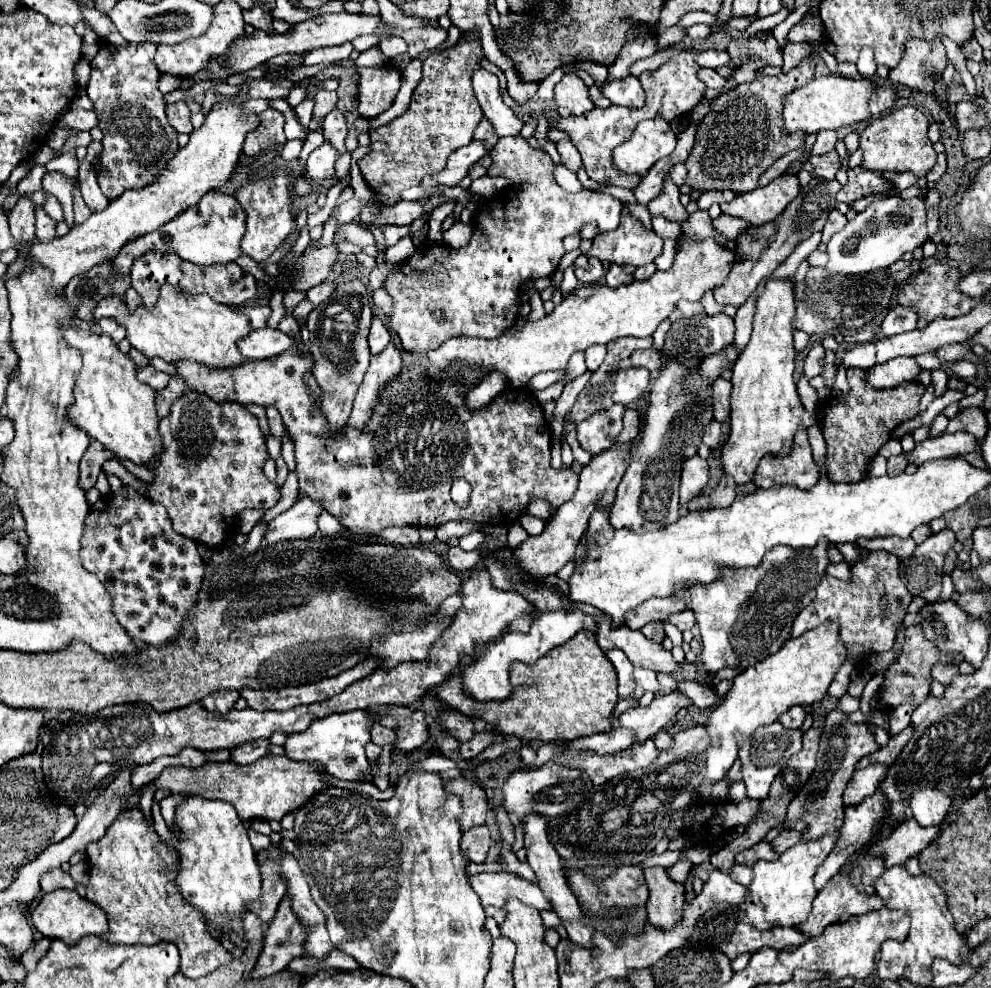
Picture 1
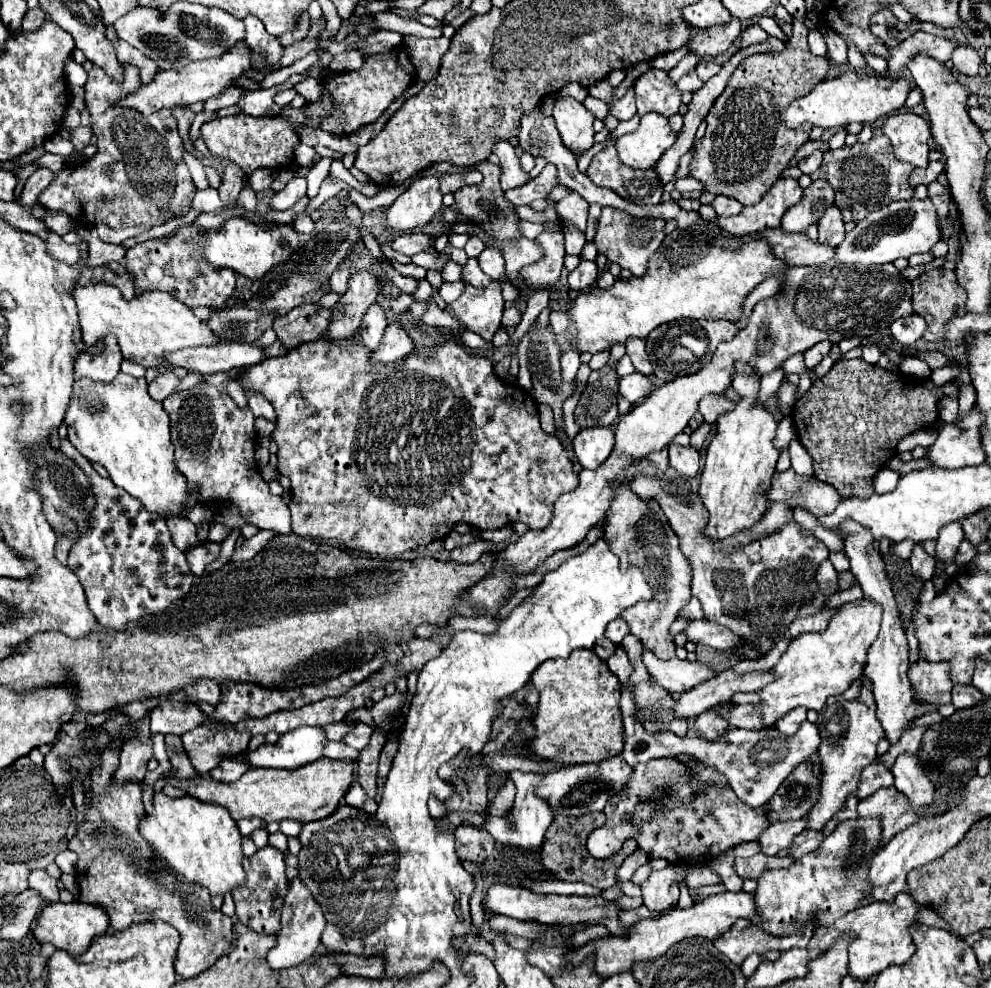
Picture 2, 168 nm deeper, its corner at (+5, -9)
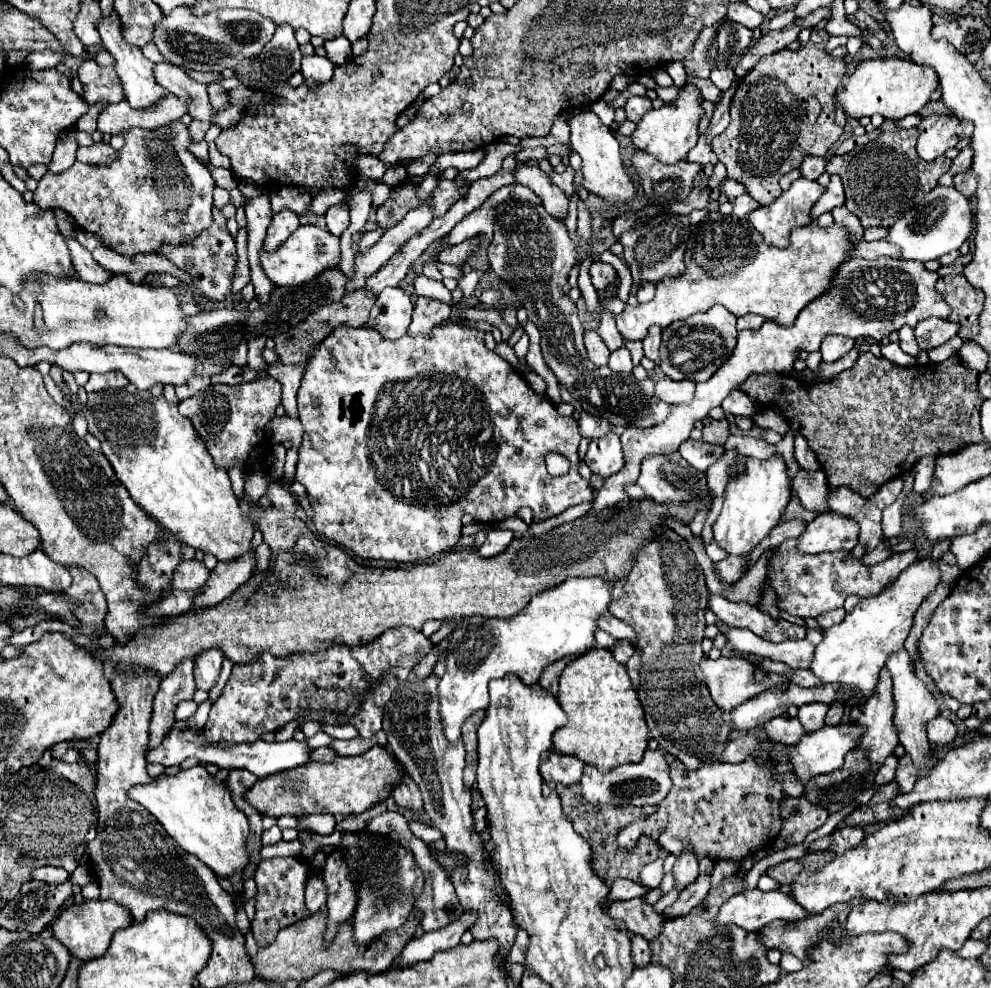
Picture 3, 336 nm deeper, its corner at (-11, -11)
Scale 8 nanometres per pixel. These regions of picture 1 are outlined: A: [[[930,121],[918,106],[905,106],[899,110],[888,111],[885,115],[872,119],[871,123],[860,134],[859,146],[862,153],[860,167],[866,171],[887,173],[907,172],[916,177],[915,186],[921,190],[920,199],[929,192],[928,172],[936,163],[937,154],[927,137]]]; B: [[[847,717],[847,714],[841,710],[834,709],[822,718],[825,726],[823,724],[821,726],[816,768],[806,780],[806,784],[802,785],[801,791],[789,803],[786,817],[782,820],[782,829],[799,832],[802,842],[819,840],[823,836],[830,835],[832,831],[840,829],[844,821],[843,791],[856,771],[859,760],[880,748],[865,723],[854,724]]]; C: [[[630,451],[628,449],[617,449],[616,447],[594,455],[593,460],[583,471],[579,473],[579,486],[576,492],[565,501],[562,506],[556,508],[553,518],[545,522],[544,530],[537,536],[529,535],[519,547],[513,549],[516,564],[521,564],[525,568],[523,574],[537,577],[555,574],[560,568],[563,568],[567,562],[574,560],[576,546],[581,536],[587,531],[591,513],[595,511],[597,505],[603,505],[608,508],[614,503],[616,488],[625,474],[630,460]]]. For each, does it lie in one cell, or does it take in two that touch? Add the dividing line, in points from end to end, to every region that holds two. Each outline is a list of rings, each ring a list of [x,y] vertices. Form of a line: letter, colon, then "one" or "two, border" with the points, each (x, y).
A: one
B: one
C: one

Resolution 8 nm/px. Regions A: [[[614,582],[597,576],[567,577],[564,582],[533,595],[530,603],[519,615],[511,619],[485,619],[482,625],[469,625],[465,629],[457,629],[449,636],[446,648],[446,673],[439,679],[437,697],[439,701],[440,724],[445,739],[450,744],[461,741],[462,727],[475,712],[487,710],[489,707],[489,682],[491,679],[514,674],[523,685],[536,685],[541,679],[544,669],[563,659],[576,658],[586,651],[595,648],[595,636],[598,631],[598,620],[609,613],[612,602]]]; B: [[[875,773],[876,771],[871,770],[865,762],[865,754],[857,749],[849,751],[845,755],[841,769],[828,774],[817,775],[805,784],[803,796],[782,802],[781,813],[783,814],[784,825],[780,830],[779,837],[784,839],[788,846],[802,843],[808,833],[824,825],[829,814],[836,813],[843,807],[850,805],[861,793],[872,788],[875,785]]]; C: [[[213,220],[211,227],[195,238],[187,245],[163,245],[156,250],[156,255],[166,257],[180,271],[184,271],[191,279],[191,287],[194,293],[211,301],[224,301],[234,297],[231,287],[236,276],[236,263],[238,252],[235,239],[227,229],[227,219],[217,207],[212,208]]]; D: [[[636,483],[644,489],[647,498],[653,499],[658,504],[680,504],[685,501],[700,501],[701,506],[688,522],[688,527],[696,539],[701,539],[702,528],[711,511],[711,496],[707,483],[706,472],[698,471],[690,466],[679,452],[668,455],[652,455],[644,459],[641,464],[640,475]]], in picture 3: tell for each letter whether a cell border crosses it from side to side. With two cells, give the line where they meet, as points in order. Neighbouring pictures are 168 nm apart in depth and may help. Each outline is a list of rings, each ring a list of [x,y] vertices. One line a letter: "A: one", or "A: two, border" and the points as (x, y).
A: one
B: two, border (802, 797), (822, 806), (829, 813)
C: one
D: one

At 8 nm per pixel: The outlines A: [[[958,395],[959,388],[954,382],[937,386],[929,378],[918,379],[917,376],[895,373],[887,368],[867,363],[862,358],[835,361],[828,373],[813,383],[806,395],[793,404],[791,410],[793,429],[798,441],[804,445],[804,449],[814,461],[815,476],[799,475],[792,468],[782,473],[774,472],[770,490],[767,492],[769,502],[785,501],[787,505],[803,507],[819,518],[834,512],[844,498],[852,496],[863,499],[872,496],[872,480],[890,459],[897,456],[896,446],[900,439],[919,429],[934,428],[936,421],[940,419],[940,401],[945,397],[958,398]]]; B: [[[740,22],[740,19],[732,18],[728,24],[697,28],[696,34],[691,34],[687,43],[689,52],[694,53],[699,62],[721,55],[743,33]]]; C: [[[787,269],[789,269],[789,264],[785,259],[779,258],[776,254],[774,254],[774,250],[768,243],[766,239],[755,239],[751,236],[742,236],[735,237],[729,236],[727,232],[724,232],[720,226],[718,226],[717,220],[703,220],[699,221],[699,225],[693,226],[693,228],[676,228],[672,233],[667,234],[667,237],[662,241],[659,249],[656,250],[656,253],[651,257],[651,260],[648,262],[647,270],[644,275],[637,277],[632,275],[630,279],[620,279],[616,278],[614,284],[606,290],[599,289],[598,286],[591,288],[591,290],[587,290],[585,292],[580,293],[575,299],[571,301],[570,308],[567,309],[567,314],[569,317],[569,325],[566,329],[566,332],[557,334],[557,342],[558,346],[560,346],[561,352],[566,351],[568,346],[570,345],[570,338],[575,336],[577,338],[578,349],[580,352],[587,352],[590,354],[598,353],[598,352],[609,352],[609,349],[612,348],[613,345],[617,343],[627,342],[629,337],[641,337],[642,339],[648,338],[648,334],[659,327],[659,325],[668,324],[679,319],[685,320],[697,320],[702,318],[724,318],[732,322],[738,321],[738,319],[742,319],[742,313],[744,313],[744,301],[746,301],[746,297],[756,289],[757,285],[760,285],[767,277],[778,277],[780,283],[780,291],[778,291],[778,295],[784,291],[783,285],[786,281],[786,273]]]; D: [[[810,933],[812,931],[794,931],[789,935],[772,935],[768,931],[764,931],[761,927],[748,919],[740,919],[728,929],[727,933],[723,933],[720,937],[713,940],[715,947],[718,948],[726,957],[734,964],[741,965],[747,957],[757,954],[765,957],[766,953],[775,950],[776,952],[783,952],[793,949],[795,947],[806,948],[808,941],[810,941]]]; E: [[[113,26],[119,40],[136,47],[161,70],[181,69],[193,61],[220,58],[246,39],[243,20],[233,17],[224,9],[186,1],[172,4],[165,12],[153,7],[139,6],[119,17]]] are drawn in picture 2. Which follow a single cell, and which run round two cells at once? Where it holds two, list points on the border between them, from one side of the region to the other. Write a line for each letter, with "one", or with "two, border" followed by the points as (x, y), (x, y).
A: two, border (814, 476), (820, 481), (831, 484), (845, 497)
B: one
C: one
D: one
E: one

